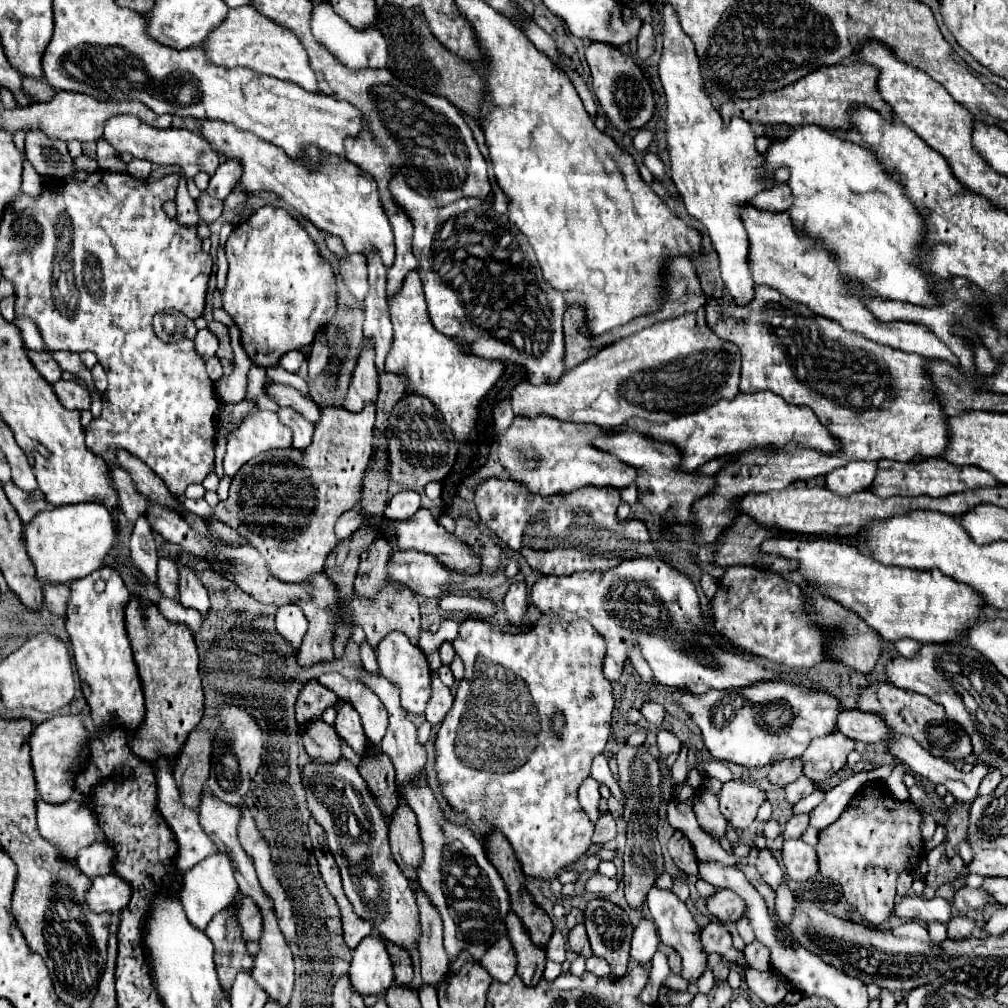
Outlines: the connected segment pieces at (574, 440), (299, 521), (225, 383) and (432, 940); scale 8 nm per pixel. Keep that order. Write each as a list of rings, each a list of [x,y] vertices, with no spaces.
[[[538,414],[536,418],[516,416],[506,432],[496,436],[500,464],[510,474],[510,480],[524,486],[530,494],[536,496],[554,496],[568,494],[582,486],[610,486],[624,488],[634,482],[636,470],[628,468],[608,452],[602,452],[592,446],[592,440],[606,434],[596,424],[582,422],[560,422],[552,416]]]
[[[368,404],[360,414],[342,408],[322,408],[322,420],[316,424],[314,440],[306,450],[270,450],[256,456],[254,460],[244,464],[238,476],[232,480],[228,500],[220,502],[214,508],[214,514],[224,524],[230,524],[230,528],[242,532],[242,536],[250,540],[250,544],[266,558],[270,570],[280,580],[302,584],[308,582],[312,574],[324,572],[326,556],[338,544],[338,538],[334,534],[336,520],[360,502],[364,472],[372,456],[374,416],[374,404]]]
[[[236,325],[228,326],[234,352],[235,369],[230,376],[222,376],[216,382],[216,394],[222,404],[236,404],[246,398],[247,373],[253,365],[241,344],[240,330]]]
[[[418,886],[416,902],[420,908],[420,924],[422,924],[422,936],[420,936],[420,962],[422,962],[422,984],[438,988],[438,984],[446,978],[450,960],[446,956],[446,950],[442,946],[442,920],[438,916],[438,910],[426,900],[426,894]]]

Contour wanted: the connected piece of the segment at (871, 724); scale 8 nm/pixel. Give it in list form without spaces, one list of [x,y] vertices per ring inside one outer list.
[[[844,710],[838,716],[836,732],[842,732],[846,738],[854,738],[860,742],[884,742],[890,728],[880,716],[862,710]]]

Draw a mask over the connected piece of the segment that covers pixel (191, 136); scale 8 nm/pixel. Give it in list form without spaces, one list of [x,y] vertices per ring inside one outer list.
[[[130,114],[112,116],[106,122],[104,138],[116,148],[116,152],[130,152],[134,158],[148,160],[154,164],[176,164],[176,166],[180,166],[184,170],[187,181],[193,179],[198,172],[206,172],[208,176],[214,176],[214,172],[220,164],[218,152],[200,134],[190,132],[186,128],[158,130],[158,128],[142,124],[136,116],[130,116]]]

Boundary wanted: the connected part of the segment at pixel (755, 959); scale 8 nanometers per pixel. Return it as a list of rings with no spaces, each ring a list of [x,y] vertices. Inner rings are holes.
[[[754,940],[754,942],[746,944],[744,954],[750,960],[752,968],[756,968],[756,970],[770,970],[770,950],[762,942]]]

